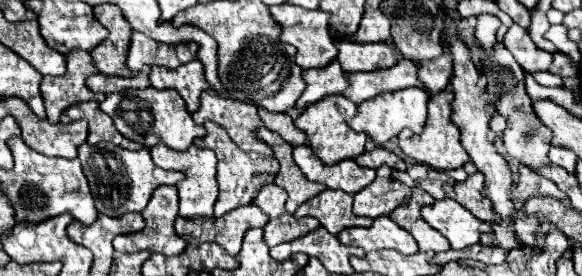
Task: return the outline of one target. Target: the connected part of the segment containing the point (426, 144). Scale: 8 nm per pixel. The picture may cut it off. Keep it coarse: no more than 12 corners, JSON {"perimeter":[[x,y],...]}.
{"perimeter":[[454,94],[428,102],[420,134],[400,132],[400,150],[436,170],[470,160],[450,120]]}

